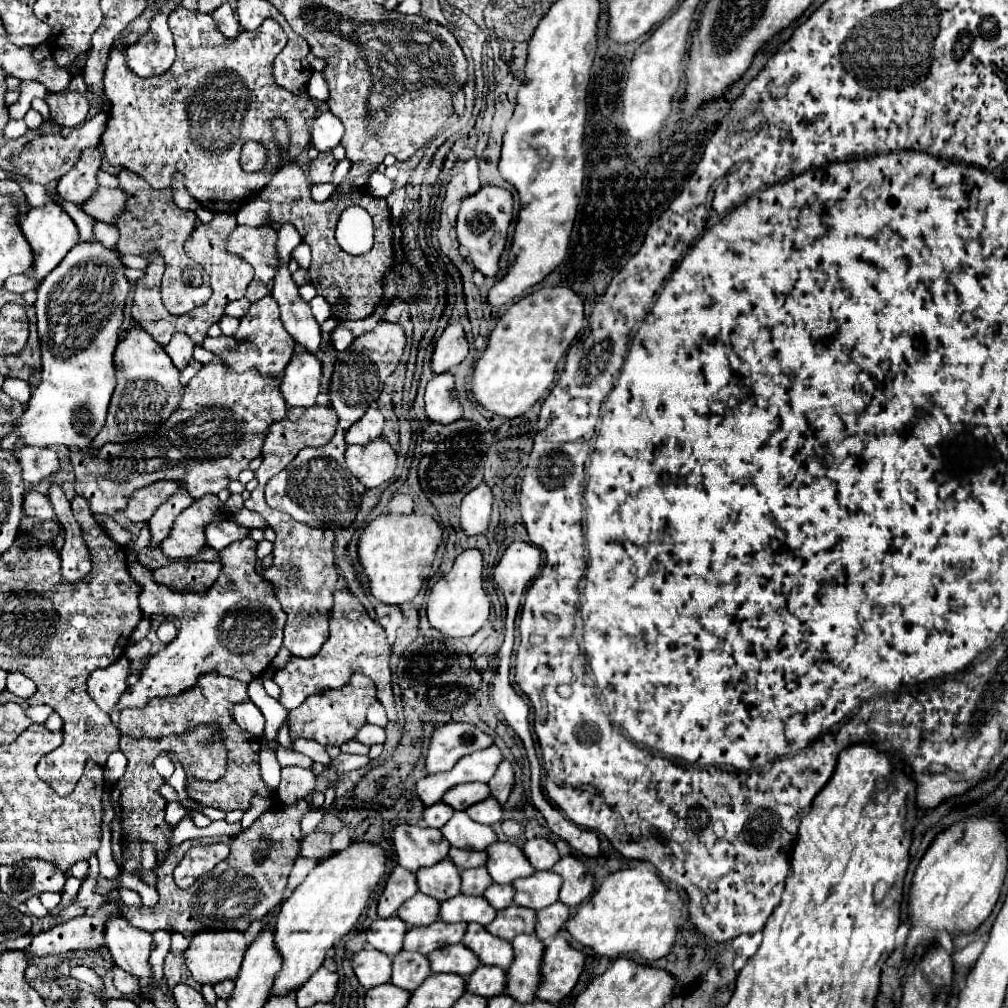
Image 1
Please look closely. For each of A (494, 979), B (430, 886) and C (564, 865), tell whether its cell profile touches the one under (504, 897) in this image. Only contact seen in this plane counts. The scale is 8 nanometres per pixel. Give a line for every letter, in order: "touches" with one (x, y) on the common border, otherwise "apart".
A: apart
B: apart
C: apart

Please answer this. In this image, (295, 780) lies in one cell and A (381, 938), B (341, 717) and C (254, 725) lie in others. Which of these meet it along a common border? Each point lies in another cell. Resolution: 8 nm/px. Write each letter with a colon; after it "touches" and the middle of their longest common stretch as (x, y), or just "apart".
A: apart
B: apart
C: apart

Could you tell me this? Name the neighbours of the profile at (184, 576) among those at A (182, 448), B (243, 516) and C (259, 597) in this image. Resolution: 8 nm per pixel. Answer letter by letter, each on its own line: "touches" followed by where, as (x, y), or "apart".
A: apart
B: apart
C: touches (186, 591)

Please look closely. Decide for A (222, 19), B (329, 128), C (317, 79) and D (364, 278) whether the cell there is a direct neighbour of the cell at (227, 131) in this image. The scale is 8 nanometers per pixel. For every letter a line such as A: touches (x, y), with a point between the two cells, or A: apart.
A: touches (221, 30)
B: touches (310, 127)
C: touches (309, 94)
D: touches (278, 170)

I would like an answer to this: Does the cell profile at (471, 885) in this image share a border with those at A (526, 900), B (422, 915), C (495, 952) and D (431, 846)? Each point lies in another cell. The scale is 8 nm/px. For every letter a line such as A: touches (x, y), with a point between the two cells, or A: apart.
A: apart
B: apart
C: apart
D: apart

